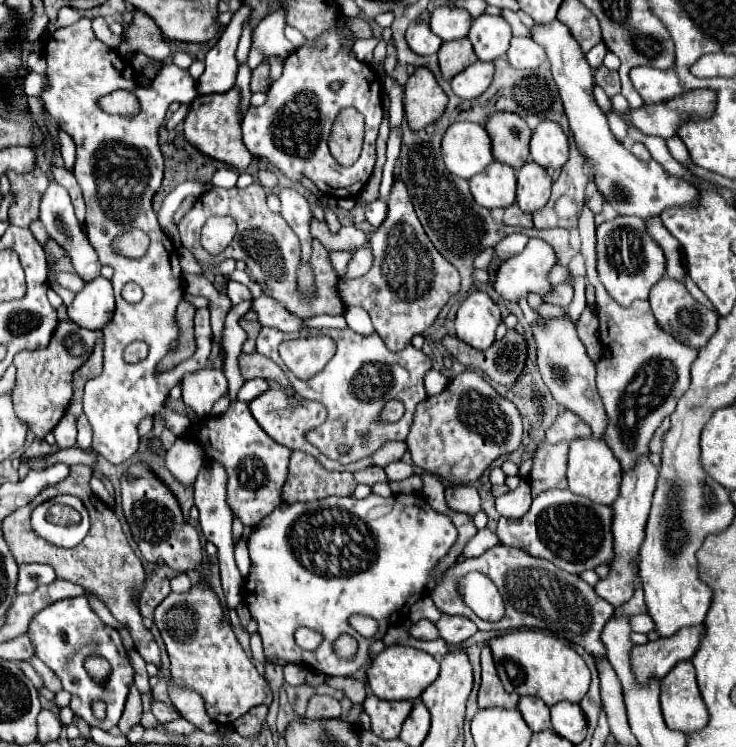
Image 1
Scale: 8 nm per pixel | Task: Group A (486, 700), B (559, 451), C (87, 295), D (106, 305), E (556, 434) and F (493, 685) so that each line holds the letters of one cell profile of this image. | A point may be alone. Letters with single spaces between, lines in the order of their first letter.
A F
B
C D
E

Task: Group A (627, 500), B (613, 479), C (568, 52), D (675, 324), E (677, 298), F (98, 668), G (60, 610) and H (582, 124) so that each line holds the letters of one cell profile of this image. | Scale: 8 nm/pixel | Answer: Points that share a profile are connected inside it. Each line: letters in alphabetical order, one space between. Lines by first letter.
A
B
C H
D E
F
G

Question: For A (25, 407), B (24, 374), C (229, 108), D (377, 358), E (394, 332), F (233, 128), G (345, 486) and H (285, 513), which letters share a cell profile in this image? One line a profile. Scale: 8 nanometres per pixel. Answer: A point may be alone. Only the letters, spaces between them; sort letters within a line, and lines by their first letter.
A B
C F
D
E
G
H

